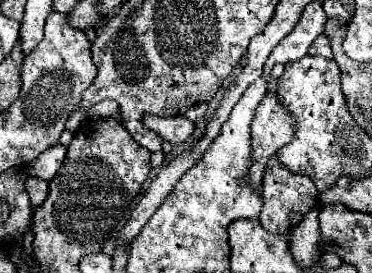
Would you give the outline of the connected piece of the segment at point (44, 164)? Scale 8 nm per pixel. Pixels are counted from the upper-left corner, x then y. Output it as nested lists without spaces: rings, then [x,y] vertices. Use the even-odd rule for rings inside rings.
[[[62,144],[50,146],[50,150],[44,150],[44,152],[40,154],[40,158],[30,164],[30,174],[32,174],[32,176],[38,176],[38,178],[42,178],[42,180],[52,180],[54,174],[58,172],[58,168],[62,166],[66,152],[68,152],[68,150],[66,150],[66,146],[62,146]]]

